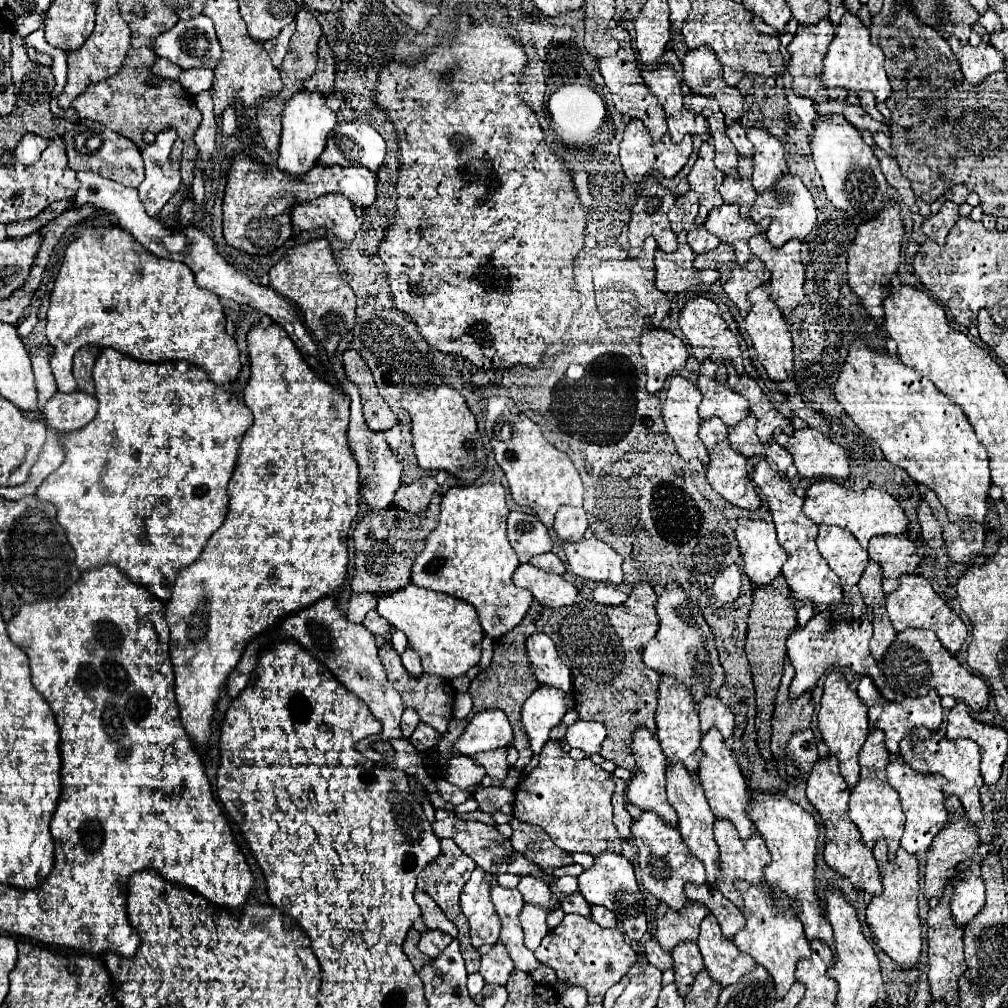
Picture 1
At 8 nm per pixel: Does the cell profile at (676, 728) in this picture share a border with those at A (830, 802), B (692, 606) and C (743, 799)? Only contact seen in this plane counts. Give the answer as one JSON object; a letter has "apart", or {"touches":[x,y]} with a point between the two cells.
{"A":"apart","B":{"touches":[685,687]},"C":{"touches":[700,753]}}

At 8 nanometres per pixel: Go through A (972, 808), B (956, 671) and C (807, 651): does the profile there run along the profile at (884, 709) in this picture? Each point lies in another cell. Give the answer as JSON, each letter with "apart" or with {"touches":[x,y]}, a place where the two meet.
{"A":{"touches":[910,734]},"B":{"touches":[922,695]},"C":{"touches":[868,676]}}

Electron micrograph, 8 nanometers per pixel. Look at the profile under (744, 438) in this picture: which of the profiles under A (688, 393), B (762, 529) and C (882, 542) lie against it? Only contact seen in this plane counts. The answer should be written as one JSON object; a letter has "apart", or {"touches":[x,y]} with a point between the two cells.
{"A":"apart","B":"apart","C":"apart"}

